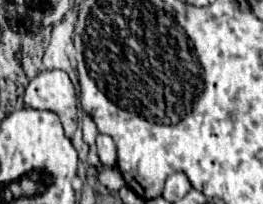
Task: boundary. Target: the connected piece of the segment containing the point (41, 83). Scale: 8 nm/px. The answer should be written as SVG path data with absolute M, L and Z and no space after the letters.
M53 69L53 71L41 71L25 89L25 105L33 107L33 109L49 109L53 113L59 115L65 135L71 137L77 129L77 95L75 95L75 87L69 79L69 75L61 69Z

